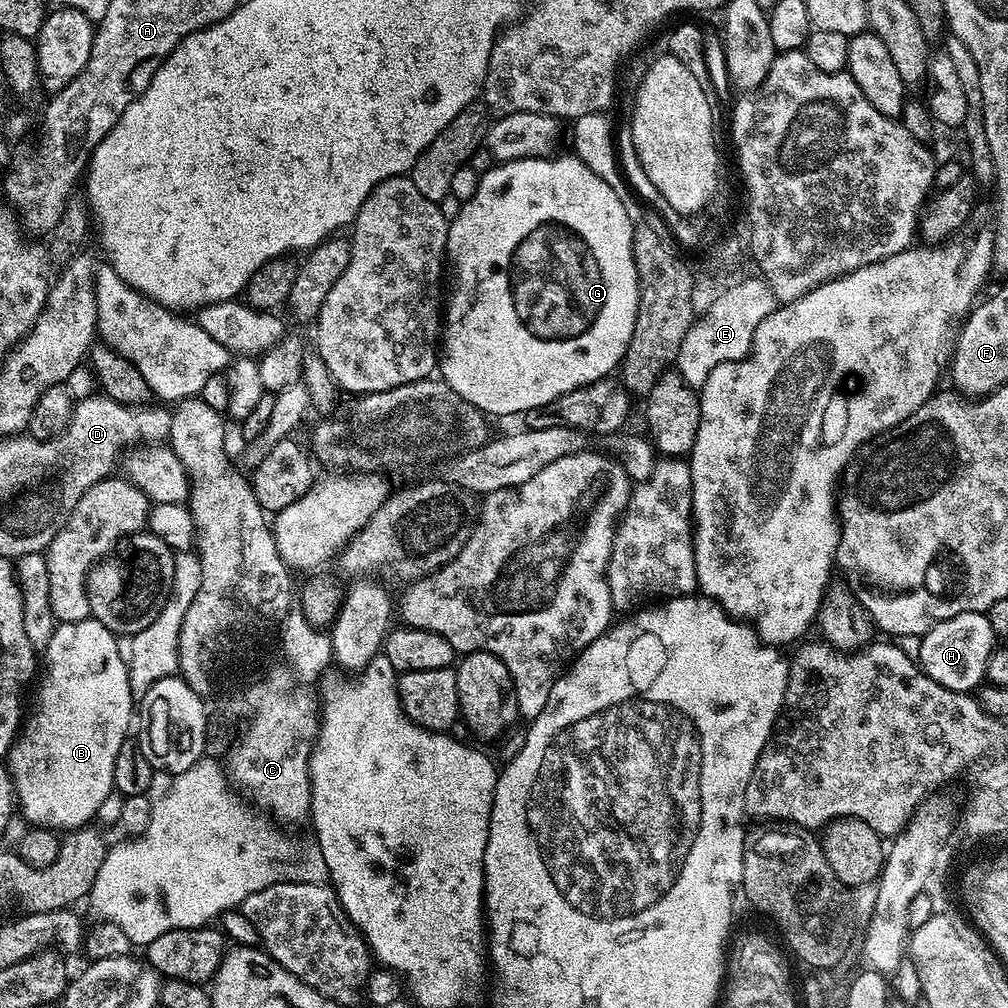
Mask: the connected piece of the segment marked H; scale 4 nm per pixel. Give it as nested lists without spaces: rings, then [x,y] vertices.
[[[985,613],[958,614],[954,618],[938,622],[929,632],[924,633],[918,663],[924,673],[934,678],[934,682],[955,692],[971,693],[979,689],[985,679],[985,668],[993,644],[994,635],[988,627]]]

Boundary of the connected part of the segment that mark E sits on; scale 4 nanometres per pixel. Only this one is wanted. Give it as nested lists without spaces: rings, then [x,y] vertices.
[[[758,276],[742,278],[737,287],[715,301],[714,305],[697,317],[682,340],[675,367],[680,376],[694,389],[704,387],[706,378],[723,362],[738,361],[752,351],[753,336],[758,326],[778,307],[773,291]]]

